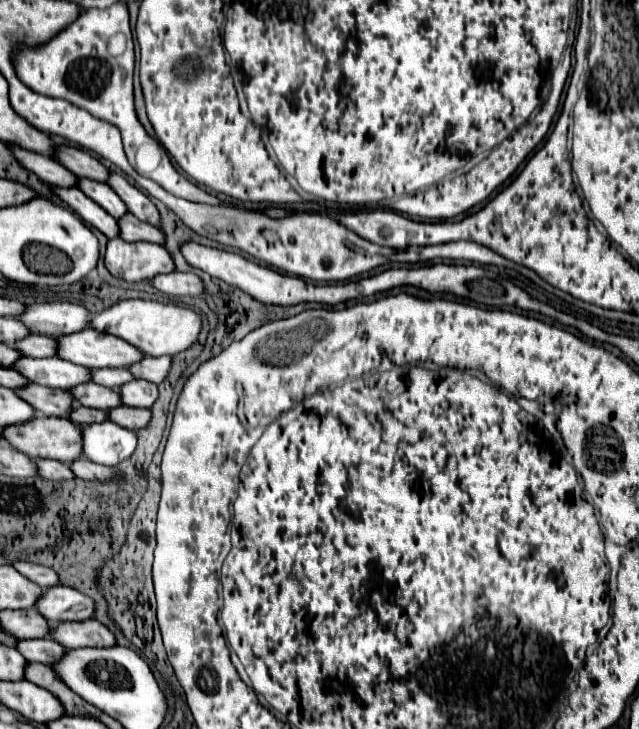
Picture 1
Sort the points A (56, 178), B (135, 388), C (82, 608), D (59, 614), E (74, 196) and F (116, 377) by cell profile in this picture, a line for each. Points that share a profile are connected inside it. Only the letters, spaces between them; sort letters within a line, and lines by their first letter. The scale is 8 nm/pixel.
A
B
C D
E
F

